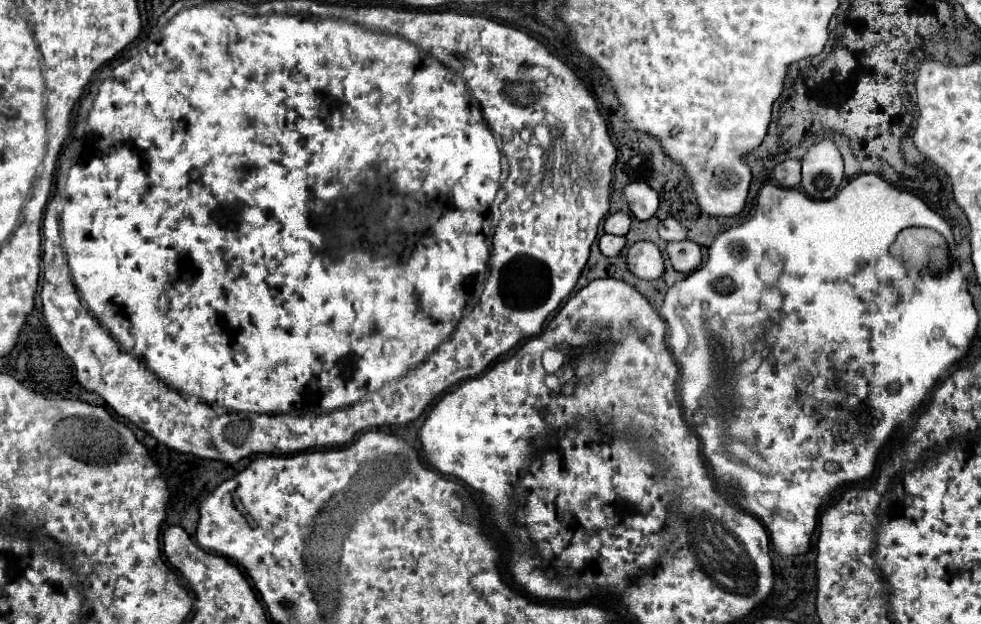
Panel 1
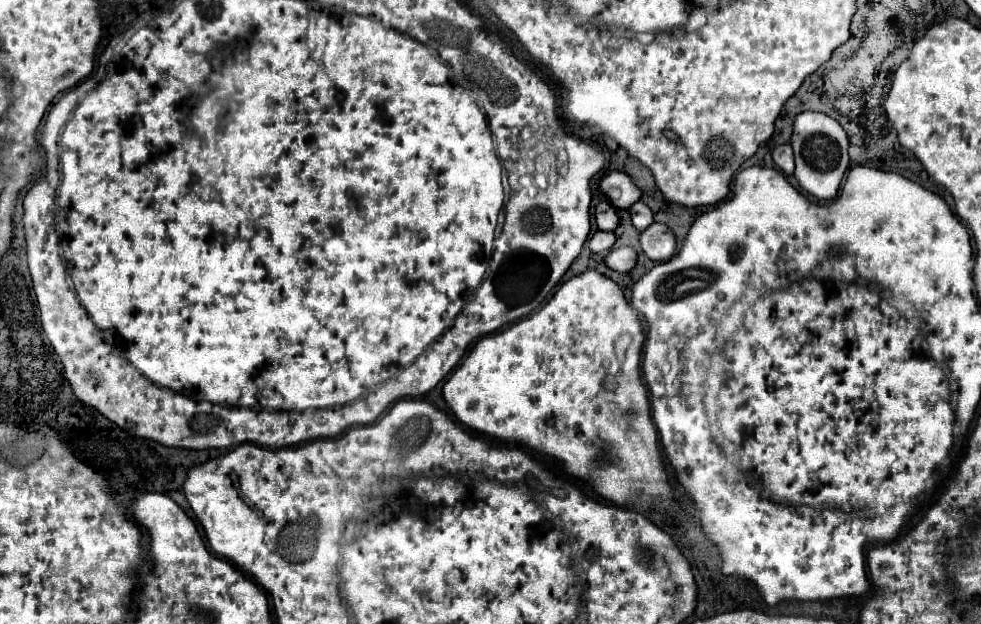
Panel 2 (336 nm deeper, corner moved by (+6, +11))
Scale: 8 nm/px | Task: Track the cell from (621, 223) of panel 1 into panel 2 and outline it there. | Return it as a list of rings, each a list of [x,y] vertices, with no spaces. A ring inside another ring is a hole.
[[[600,202],[594,210],[594,218],[600,230],[614,230],[618,226],[618,214],[616,208],[608,202]]]

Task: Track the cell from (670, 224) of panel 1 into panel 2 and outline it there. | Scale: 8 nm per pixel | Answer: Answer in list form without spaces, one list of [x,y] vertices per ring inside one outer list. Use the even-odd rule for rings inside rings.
[[[634,202],[632,206],[630,206],[630,218],[632,218],[632,224],[634,224],[634,228],[636,230],[646,230],[652,222],[654,222],[654,218],[652,218],[652,210],[644,204],[644,202]]]

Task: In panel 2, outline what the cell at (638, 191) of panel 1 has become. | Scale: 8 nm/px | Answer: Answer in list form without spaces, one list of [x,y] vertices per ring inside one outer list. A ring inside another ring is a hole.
[[[610,172],[600,180],[600,190],[610,200],[614,208],[630,208],[630,204],[638,202],[642,192],[624,172]]]

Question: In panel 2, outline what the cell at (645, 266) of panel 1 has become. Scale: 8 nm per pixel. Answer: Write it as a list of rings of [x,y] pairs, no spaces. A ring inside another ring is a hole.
[[[622,246],[622,248],[614,248],[610,250],[610,254],[604,258],[604,264],[610,270],[616,272],[630,272],[636,264],[636,252],[630,246]]]

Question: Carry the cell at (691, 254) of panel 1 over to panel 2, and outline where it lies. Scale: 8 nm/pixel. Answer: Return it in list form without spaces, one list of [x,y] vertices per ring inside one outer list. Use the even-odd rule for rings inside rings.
[[[650,224],[642,234],[640,234],[640,246],[644,250],[644,254],[650,260],[662,262],[668,260],[670,256],[674,256],[676,252],[676,240],[674,234],[670,232],[668,226],[664,224]]]

